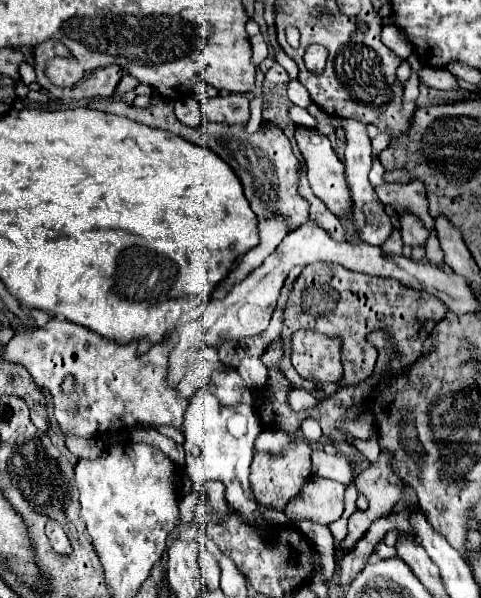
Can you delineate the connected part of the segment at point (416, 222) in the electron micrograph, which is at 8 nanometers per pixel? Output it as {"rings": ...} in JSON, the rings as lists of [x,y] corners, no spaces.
{"rings":[[[398,214],[398,220],[400,220],[400,234],[402,234],[402,242],[408,244],[408,246],[418,246],[418,244],[426,244],[426,238],[428,238],[428,230],[424,226],[424,222],[414,216],[414,214]]]}

